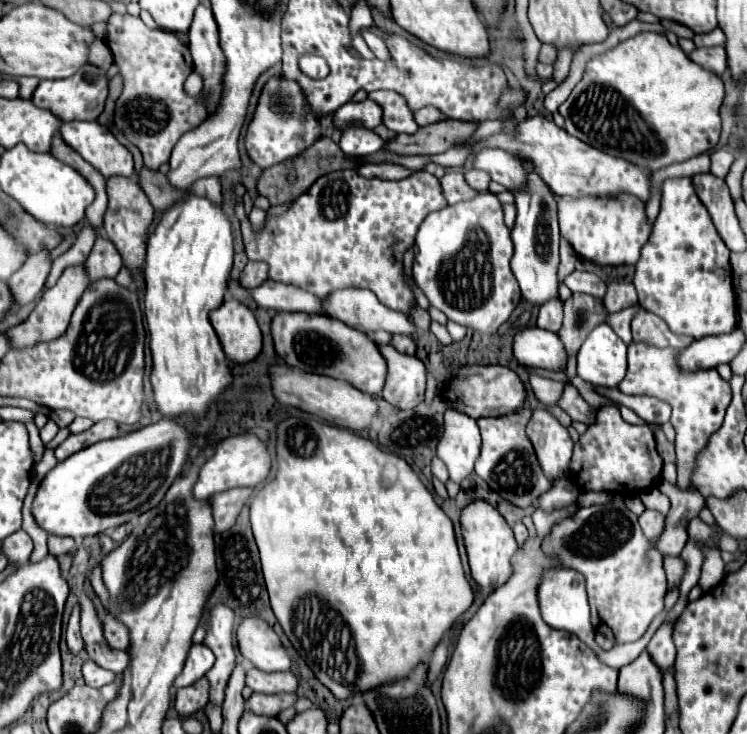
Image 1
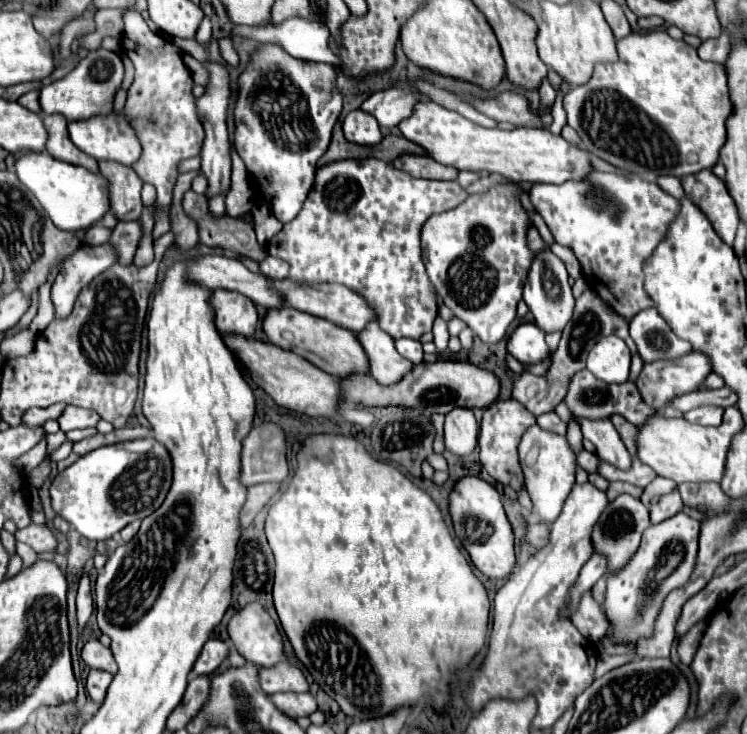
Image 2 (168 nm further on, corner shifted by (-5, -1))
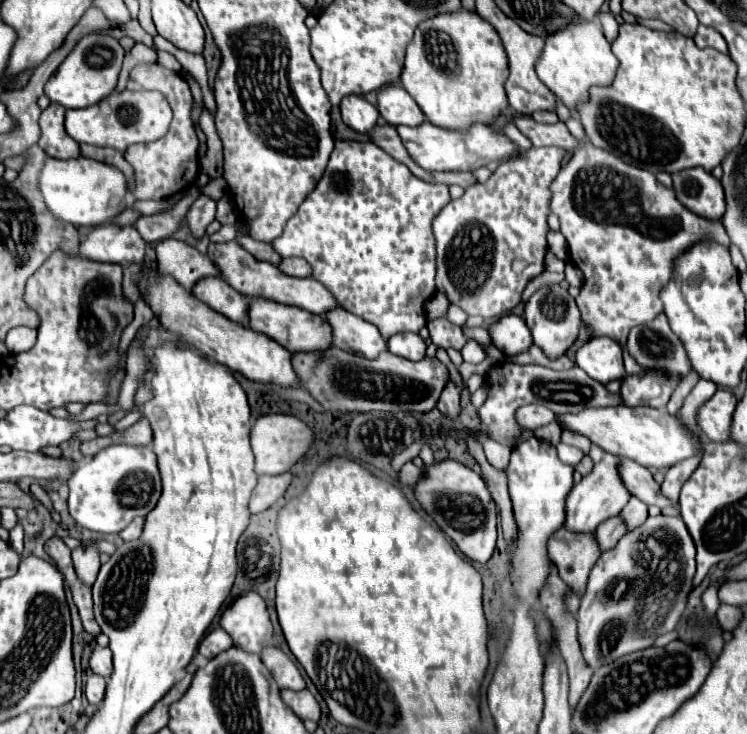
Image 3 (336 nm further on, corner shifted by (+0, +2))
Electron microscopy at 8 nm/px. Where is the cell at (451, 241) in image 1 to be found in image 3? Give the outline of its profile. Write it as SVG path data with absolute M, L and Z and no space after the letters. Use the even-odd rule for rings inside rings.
M532 147L528 157L506 161L490 175L486 183L476 183L466 189L460 199L450 201L432 221L436 237L436 291L444 293L450 303L464 309L468 315L494 319L510 313L518 303L526 283L544 271L546 233L548 233L548 185L556 179L566 149Z

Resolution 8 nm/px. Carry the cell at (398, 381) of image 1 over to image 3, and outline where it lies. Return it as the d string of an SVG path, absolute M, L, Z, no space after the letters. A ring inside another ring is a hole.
M342 307L328 313L326 321L332 325L334 345L344 351L362 355L366 359L378 359L380 353L388 351L386 339L380 335L380 331L374 325L348 313Z

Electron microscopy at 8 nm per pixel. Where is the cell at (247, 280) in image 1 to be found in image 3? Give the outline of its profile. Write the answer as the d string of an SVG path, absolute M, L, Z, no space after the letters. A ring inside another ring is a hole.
M298 257L282 259L278 269L286 275L292 275L292 277L308 277L310 275L310 265L304 259L298 259Z

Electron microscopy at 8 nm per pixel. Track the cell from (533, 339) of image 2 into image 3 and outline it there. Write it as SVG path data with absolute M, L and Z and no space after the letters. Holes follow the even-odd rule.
M506 315L500 321L496 321L490 327L492 343L504 353L504 355L518 355L528 351L532 347L532 335L528 333L528 327L522 317L518 315Z

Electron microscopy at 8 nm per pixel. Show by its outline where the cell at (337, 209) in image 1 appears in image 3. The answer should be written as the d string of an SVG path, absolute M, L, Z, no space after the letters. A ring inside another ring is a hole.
M336 141L316 189L304 199L296 215L288 219L284 233L272 241L272 247L278 255L306 259L312 265L312 277L328 287L346 311L376 325L384 339L402 331L418 333L426 325L426 303L436 293L432 217L448 201L448 185L426 183L414 177L400 161L374 143Z

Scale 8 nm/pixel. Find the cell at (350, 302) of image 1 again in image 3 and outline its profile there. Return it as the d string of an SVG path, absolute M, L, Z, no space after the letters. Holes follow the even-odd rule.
M236 241L230 243L210 243L208 247L208 257L212 257L212 261L216 261L216 265L220 265L222 277L234 287L238 289L242 295L246 295L248 299L254 297L264 297L282 305L292 305L292 307L300 307L304 311L310 311L314 315L324 317L328 311L338 307L336 297L316 279L312 277L288 277L284 273L280 273L280 269L276 269L276 265L266 263L266 261L258 261L254 259L248 251L244 251L240 245L236 245Z

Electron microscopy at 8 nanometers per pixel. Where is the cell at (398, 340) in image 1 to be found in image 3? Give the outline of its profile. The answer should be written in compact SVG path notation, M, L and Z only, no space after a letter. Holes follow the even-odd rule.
M398 333L388 339L388 351L410 361L420 361L426 353L426 343L418 333Z

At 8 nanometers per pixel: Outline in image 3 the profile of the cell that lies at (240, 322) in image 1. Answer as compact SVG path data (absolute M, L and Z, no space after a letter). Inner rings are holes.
M220 277L198 281L198 285L194 285L192 293L202 303L206 303L208 307L222 313L224 317L228 317L234 323L244 323L244 317L248 315L248 301L244 299L244 295L238 293L236 289L232 289Z

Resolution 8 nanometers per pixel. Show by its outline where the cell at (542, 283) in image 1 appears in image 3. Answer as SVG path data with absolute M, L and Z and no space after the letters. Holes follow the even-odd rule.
M548 283L540 287L526 303L524 309L524 321L532 333L534 343L548 355L548 357L560 357L566 353L568 345L576 341L576 329L580 327L580 311L576 307L574 297L570 297L568 289L564 289L560 283Z

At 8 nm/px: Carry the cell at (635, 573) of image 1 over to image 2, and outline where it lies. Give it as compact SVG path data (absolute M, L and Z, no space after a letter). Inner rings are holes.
M621 494L617 496L613 502L609 502L609 506L605 508L605 512L601 514L601 520L597 522L597 526L593 528L593 550L599 554L605 554L609 558L609 570L607 574L593 586L593 598L601 604L603 602L603 594L605 594L605 578L609 576L609 572L615 572L619 568L623 568L633 552L637 550L639 542L641 542L641 534L649 528L649 510L641 504L641 500L629 496L629 494Z

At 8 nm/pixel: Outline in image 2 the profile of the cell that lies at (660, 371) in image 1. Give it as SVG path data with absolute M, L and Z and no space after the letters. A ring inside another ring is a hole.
M699 406L685 414L685 420L701 426L717 426L723 420L723 408L717 406Z

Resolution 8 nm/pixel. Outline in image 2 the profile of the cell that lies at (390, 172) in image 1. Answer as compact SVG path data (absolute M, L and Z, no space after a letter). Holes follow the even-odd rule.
M405 154L393 162L395 168L409 172L415 178L429 178L429 180L457 180L457 170L449 166L441 166L439 162L431 160L429 156Z

